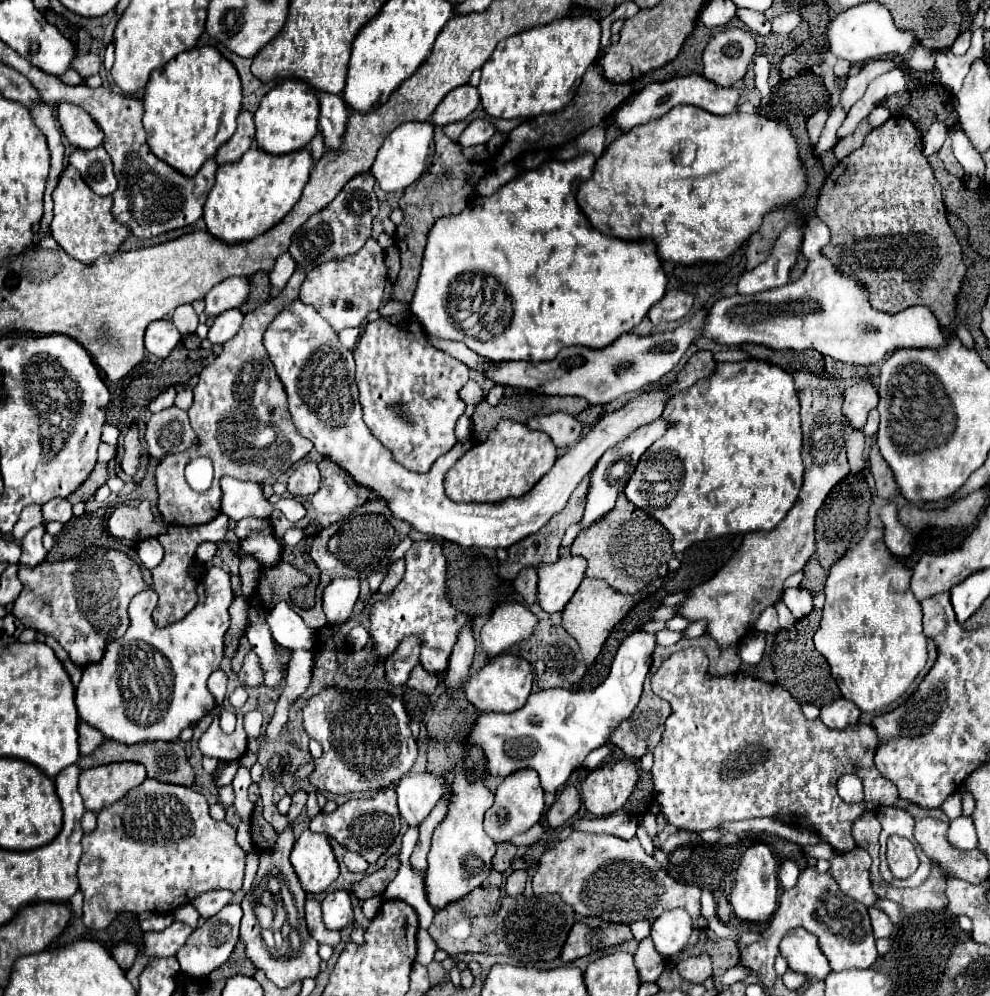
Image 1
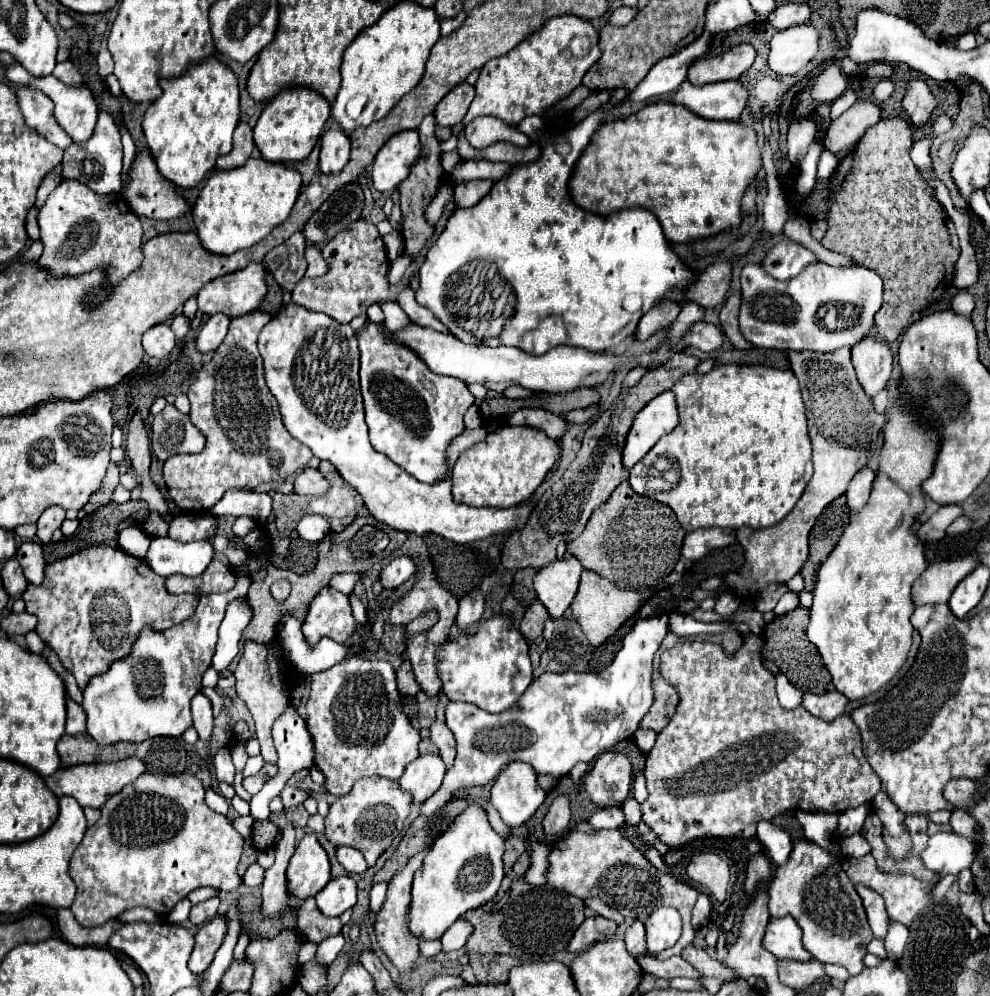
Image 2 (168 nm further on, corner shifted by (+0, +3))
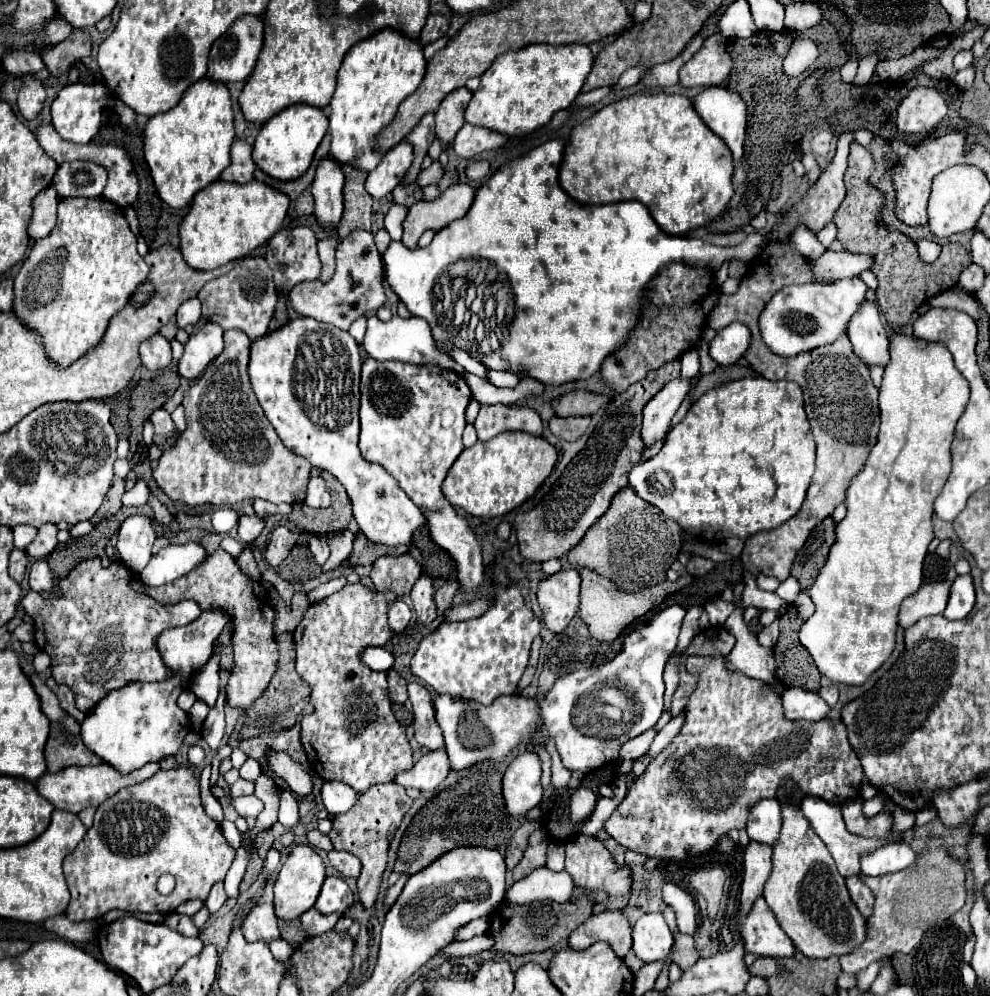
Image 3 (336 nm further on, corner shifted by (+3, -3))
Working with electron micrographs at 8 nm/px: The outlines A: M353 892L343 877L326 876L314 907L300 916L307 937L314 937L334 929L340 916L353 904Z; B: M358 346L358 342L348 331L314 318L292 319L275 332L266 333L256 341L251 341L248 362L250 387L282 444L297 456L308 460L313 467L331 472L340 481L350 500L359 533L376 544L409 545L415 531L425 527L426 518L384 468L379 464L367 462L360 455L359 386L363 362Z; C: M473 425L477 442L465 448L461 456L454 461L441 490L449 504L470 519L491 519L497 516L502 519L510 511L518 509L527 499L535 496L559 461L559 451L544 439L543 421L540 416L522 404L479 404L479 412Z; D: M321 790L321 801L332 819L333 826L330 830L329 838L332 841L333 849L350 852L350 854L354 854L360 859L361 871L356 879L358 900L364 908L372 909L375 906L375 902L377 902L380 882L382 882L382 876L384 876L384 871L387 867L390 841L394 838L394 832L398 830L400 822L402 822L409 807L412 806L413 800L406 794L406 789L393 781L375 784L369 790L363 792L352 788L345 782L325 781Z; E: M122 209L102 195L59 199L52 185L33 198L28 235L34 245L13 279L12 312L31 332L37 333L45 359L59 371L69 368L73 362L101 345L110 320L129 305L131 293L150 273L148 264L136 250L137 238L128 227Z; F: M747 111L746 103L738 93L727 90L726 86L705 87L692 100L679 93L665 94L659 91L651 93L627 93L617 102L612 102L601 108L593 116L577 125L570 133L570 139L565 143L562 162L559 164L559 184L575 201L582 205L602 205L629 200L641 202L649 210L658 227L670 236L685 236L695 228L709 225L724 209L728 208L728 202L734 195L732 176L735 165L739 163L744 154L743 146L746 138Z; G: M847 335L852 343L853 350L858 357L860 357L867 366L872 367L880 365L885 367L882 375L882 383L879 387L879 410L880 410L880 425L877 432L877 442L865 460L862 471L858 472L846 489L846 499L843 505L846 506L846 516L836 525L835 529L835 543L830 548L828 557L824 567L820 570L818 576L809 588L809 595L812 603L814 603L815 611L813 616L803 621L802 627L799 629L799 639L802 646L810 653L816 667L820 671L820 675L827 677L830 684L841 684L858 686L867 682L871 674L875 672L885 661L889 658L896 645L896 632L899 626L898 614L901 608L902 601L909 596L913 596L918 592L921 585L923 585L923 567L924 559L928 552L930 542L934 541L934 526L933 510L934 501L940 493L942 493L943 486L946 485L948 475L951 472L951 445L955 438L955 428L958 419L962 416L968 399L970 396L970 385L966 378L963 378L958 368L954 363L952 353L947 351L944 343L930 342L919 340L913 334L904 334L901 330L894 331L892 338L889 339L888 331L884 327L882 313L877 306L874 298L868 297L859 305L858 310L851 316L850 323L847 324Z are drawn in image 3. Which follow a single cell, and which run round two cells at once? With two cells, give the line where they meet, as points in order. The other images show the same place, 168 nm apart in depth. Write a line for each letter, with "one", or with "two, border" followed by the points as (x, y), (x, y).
A: two, border (313, 907), (322, 913), (338, 911), (342, 915)
B: one
C: two, border (542, 436), (521, 430), (509, 430), (497, 433), (487, 440), (477, 441)
D: two, border (362, 792), (353, 805), (345, 812), (331, 817)
E: two, border (59, 199), (56, 206), (57, 220), (55, 225), (50, 232), (34, 241)
F: two, border (693, 99), (694, 109), (701, 119), (723, 141), (736, 163)
G: two, border (889, 339), (889, 359), (885, 366)

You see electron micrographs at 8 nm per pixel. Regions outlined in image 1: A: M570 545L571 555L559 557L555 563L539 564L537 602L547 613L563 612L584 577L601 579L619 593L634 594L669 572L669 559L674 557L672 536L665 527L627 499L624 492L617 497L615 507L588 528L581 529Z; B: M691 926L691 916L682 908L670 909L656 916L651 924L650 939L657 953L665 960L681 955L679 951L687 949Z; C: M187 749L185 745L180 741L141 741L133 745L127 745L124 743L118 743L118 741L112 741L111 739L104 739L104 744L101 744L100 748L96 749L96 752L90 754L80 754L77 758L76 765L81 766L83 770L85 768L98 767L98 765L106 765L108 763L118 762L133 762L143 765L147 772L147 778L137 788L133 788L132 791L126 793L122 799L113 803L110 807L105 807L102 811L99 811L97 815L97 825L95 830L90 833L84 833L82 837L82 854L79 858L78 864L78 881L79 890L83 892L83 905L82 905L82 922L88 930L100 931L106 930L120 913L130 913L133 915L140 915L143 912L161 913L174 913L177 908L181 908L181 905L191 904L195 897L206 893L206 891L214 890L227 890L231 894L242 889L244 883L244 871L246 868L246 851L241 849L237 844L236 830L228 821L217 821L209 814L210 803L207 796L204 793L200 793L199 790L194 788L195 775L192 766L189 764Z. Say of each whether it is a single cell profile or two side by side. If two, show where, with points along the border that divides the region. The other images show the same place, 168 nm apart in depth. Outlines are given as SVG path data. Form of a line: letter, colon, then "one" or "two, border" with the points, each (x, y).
A: two, border (572, 554), (580, 555), (586, 561), (586, 575)
B: one
C: two, border (147, 778), (170, 782), (193, 786)

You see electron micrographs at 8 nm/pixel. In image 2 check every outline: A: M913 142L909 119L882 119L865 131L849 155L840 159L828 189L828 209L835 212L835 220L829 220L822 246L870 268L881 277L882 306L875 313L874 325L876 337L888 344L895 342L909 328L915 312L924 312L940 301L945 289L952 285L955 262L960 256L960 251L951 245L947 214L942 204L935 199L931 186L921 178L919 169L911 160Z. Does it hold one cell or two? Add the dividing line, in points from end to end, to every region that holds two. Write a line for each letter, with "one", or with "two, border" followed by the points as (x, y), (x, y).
A: one

